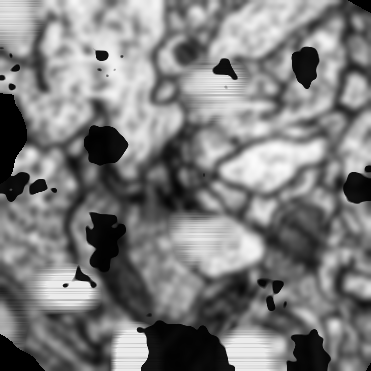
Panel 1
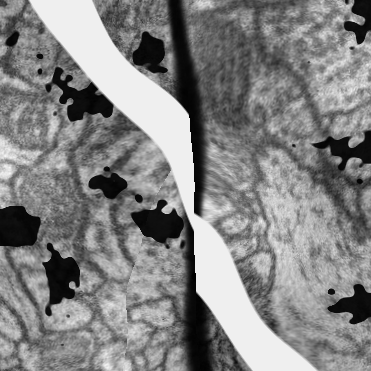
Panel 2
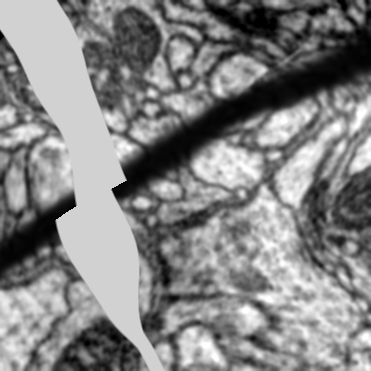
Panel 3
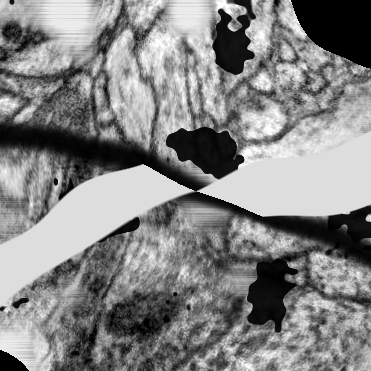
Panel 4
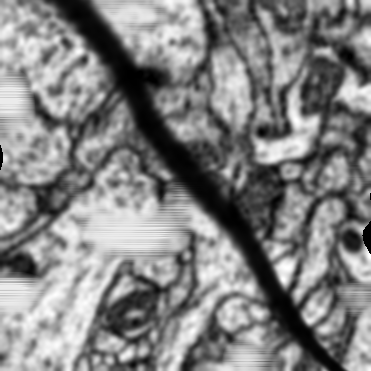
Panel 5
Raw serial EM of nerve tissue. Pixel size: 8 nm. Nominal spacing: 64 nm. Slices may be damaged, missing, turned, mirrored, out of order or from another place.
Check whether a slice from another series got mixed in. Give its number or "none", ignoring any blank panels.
3

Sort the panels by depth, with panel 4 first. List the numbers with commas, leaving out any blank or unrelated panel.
4, 1, 2, 5

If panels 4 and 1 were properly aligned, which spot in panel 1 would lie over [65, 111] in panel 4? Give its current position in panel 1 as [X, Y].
[304, 228]

